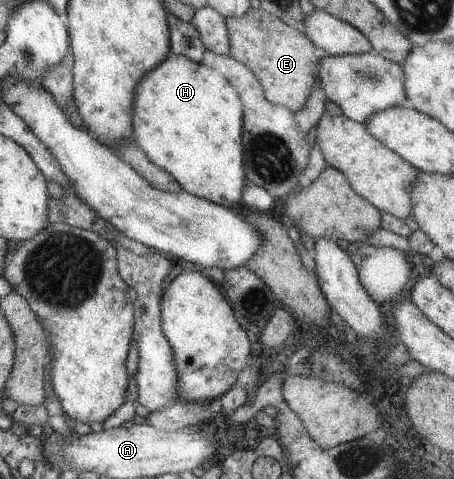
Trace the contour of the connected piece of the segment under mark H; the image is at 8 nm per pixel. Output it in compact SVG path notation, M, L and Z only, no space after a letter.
M171 51L134 87L132 139L139 149L187 193L229 209L241 204L241 190L247 183L242 167L241 122L242 107L235 88L218 71Z

